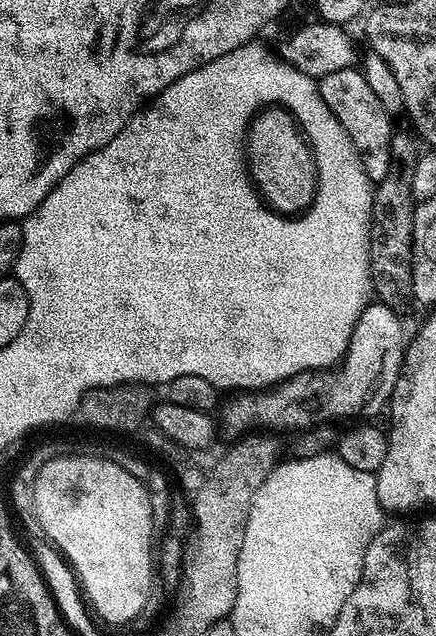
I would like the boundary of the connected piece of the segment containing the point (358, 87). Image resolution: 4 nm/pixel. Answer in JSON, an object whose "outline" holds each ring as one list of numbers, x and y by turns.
{"outline":[[357,66,336,69,336,73,328,73,328,77,318,80,320,97,324,97,324,105,332,109,336,121,344,125,344,133,352,137,352,145,356,145,356,153,364,165,364,173,368,173,371,183,377,184,388,177,390,164,390,139,396,130,395,124,390,124,391,112,380,105,376,93,364,81,361,70]]}

